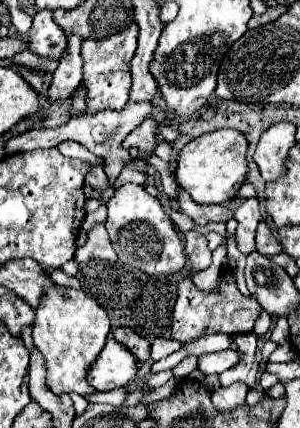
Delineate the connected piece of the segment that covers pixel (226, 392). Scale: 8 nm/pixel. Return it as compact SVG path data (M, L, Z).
M234 383L230 387L220 387L218 391L212 393L212 403L218 411L230 411L244 403L246 393L248 393L248 389L242 383Z

